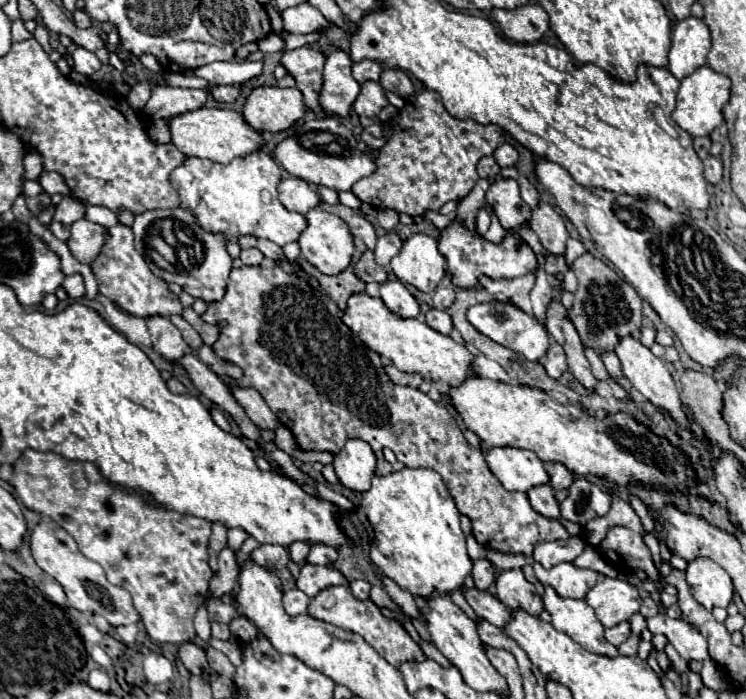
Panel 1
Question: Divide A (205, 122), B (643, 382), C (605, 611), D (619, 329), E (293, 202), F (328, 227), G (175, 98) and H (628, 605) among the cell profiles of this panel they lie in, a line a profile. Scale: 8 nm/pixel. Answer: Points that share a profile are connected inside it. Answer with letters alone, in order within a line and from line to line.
A
B
C H
D
E
F
G

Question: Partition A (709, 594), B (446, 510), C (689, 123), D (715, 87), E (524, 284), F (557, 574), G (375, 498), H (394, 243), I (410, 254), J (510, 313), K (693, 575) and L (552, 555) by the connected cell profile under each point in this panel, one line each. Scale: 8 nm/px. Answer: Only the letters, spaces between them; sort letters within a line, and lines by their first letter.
A K
B G
C D
E
F
H
I
J
L

